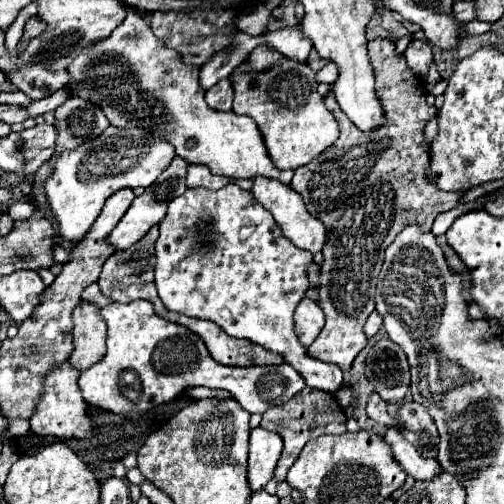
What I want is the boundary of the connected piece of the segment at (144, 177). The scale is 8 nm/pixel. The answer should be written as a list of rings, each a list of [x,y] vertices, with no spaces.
[[[109,126],[101,136],[81,144],[69,152],[61,152],[53,158],[53,172],[45,182],[51,214],[59,224],[61,238],[79,242],[93,226],[105,200],[121,188],[149,188],[159,174],[175,158],[173,146],[167,140],[155,140],[151,132],[141,128],[117,128]]]

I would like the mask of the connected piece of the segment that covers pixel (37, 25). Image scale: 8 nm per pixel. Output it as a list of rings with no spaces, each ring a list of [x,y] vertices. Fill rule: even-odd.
[[[31,16],[31,18],[27,20],[27,24],[25,24],[23,38],[19,40],[19,52],[23,52],[23,50],[27,48],[27,44],[29,44],[35,36],[39,36],[43,30],[45,30],[45,22],[43,22],[39,16]]]

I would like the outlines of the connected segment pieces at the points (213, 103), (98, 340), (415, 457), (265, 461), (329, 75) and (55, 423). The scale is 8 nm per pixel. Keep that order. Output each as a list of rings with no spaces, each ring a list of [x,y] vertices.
[[[221,80],[217,82],[207,94],[205,94],[207,104],[213,110],[221,110],[221,112],[229,112],[233,106],[233,86],[229,84],[229,80]]]
[[[81,300],[73,310],[73,322],[75,322],[73,328],[75,352],[71,356],[71,364],[77,370],[85,370],[97,364],[101,356],[105,356],[107,328],[105,320],[101,320],[99,308],[87,300]]]
[[[389,426],[385,430],[383,438],[391,446],[391,452],[393,452],[393,458],[397,460],[397,464],[407,474],[411,474],[415,480],[429,480],[441,470],[437,460],[427,460],[427,458],[419,456],[419,452],[413,448],[413,444],[409,444],[405,440],[405,436],[401,434],[401,430],[397,426]]]
[[[263,428],[251,430],[249,440],[249,486],[253,492],[263,490],[273,478],[277,460],[283,450],[283,440],[277,432]]]
[[[329,62],[327,66],[323,66],[323,68],[317,72],[316,80],[318,83],[333,84],[333,82],[337,80],[337,66]]]
[[[69,362],[61,364],[55,368],[51,374],[45,378],[45,392],[39,400],[39,406],[35,414],[31,416],[31,430],[39,436],[55,436],[55,438],[79,438],[79,440],[89,440],[93,436],[93,420],[89,420],[87,412],[87,402],[81,396],[81,388],[77,384],[79,374]]]

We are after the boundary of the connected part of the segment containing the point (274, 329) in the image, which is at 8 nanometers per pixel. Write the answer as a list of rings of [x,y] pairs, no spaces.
[[[235,182],[221,190],[191,188],[183,198],[183,208],[177,208],[175,200],[171,202],[165,220],[159,224],[159,238],[155,242],[155,286],[165,308],[177,314],[211,320],[233,338],[261,344],[263,348],[285,356],[285,362],[301,372],[307,386],[335,394],[343,382],[341,368],[311,358],[293,332],[293,312],[309,288],[305,270],[313,262],[313,256],[309,256],[307,250],[295,248],[295,244],[283,236],[271,212],[257,204],[253,194],[239,188]]]

